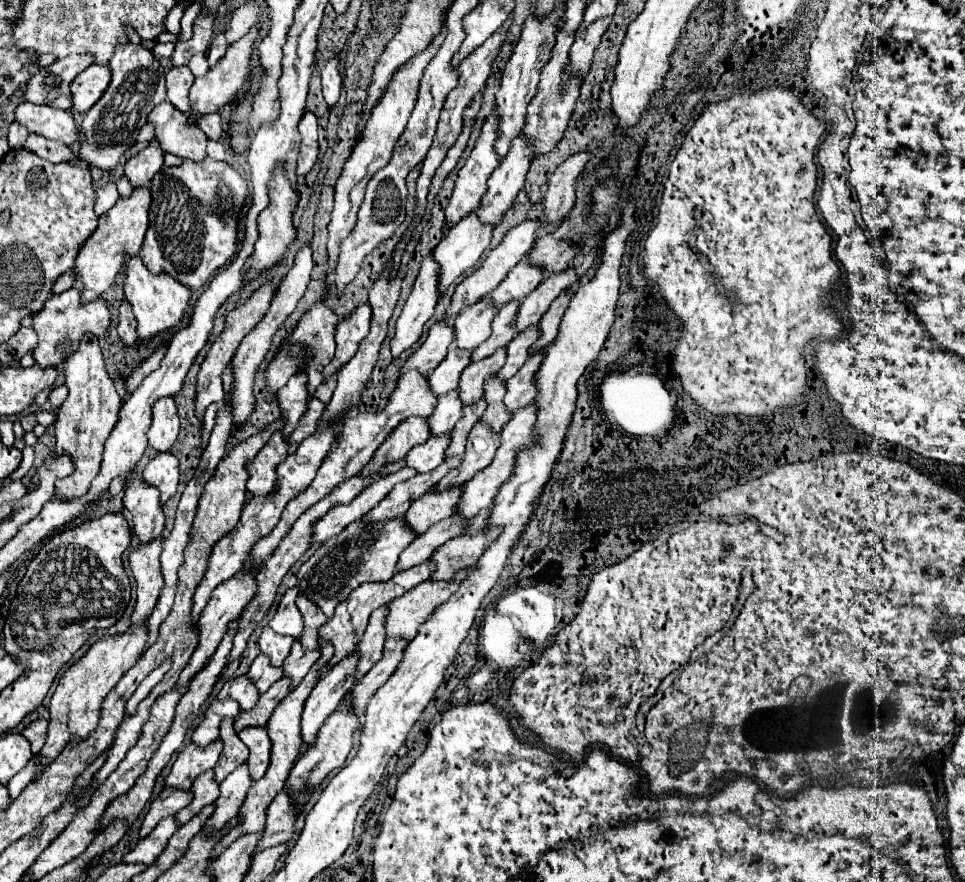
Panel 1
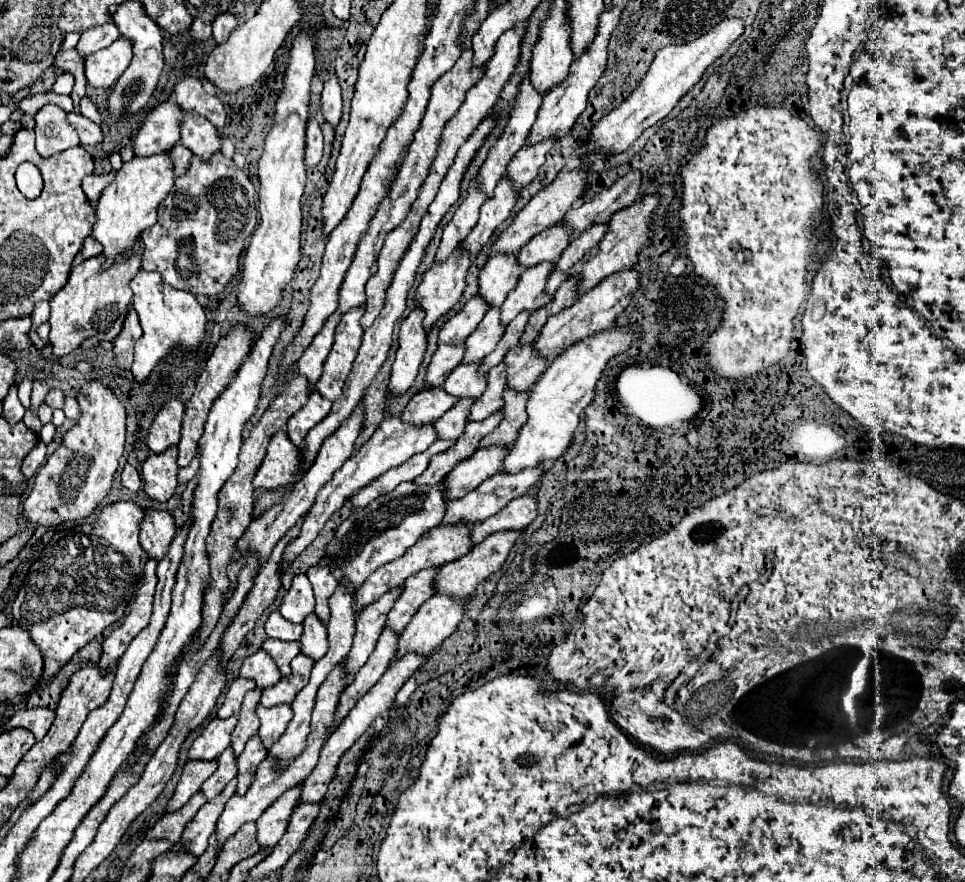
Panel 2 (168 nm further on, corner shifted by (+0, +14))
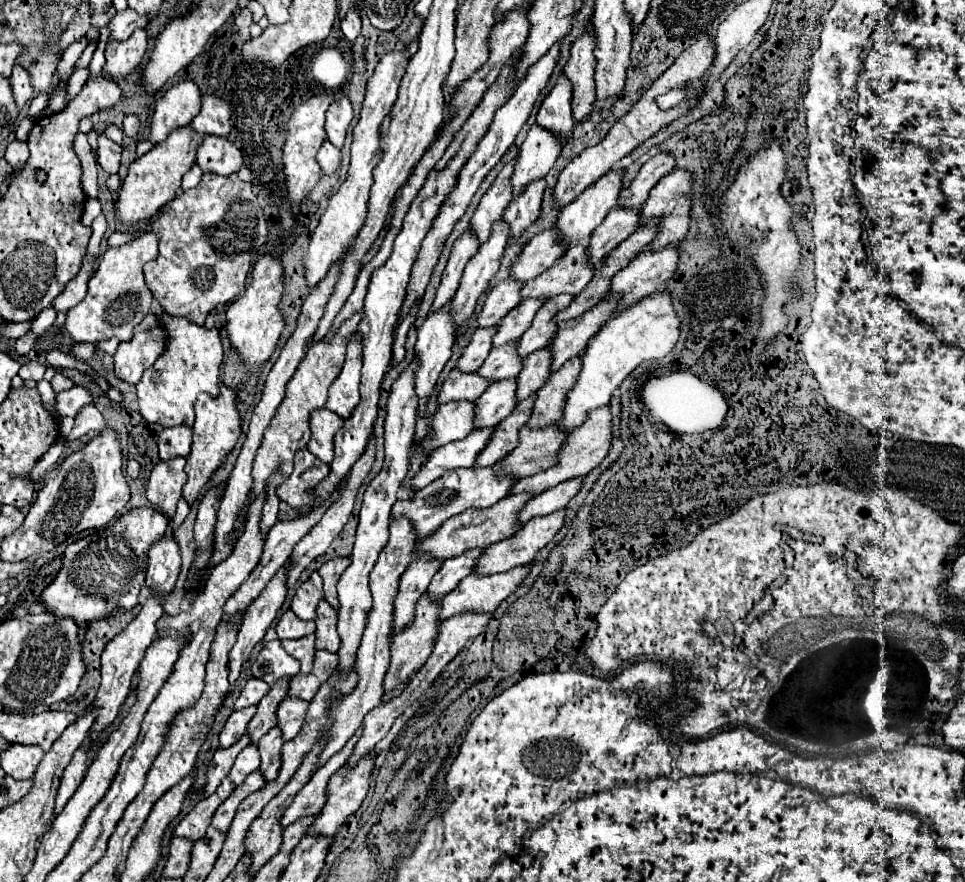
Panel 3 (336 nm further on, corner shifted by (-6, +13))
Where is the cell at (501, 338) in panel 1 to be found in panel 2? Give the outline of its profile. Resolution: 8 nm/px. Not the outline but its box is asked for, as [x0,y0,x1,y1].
[500,262,554,326]

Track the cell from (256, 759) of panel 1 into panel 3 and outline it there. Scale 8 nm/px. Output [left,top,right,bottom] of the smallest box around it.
[278,697,308,741]

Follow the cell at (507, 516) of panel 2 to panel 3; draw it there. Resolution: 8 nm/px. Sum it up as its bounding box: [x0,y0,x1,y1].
[520,477,584,523]

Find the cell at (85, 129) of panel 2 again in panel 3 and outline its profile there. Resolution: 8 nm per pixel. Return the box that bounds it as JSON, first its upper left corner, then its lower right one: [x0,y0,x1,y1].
[98,135,122,175]

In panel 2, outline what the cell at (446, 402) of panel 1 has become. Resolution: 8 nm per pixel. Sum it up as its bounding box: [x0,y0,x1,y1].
[444,362,486,398]

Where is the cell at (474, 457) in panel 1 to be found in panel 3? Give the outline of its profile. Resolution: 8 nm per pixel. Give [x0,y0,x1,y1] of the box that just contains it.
[528,355,580,427]

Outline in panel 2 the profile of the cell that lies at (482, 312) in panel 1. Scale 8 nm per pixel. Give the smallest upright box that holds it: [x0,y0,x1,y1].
[478,254,522,308]

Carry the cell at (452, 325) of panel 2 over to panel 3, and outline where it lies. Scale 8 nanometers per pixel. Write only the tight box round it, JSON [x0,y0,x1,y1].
[478,277,524,327]

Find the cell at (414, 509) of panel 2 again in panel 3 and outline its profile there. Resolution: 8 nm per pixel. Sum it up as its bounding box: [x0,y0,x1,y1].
[392,467,516,537]

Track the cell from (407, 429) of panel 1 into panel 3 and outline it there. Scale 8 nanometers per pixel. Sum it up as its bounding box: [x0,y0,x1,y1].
[440,369,492,405]

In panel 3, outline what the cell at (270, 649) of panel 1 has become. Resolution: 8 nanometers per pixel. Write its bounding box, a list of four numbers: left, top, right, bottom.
[276,609,316,639]

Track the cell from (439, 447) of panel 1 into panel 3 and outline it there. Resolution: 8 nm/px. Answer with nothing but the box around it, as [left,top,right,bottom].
[476,377,516,429]

